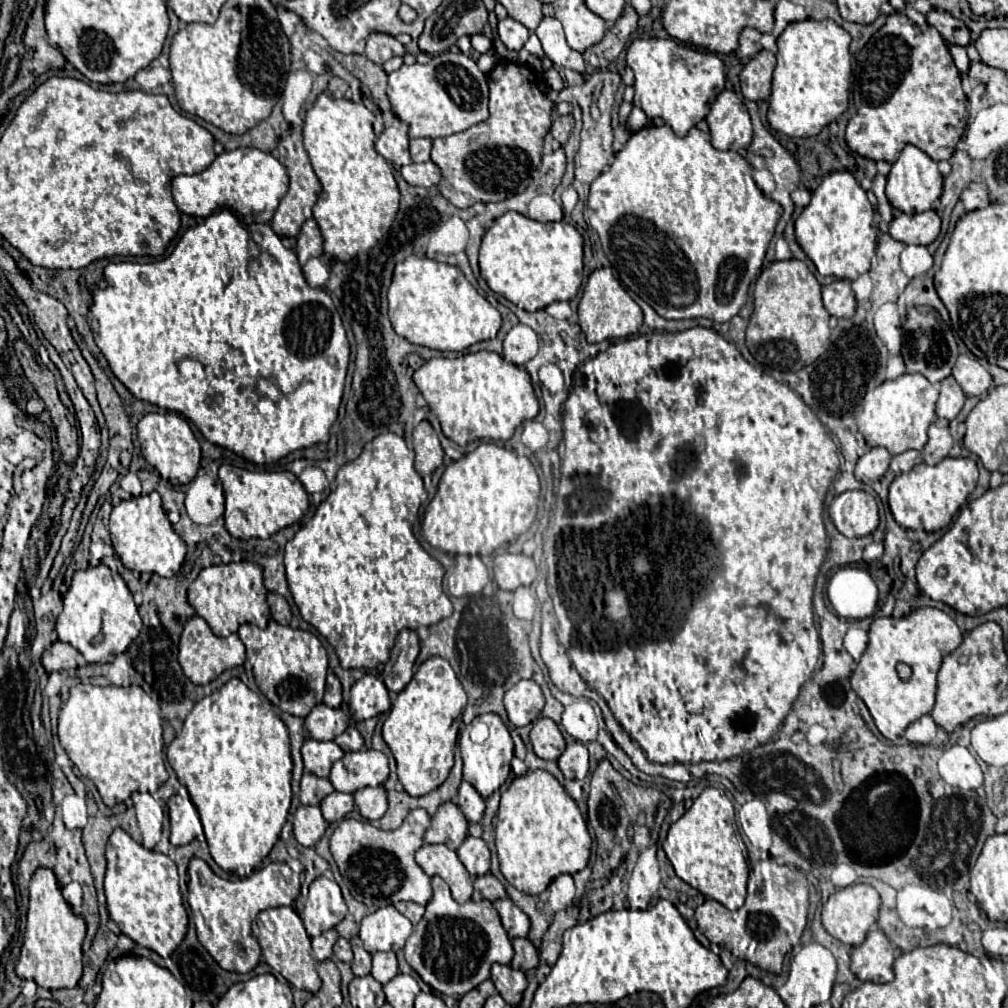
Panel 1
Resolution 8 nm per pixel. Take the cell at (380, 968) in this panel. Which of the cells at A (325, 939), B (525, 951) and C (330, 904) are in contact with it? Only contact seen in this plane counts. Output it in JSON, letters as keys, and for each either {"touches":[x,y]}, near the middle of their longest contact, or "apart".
{"A":"apart","B":"apart","C":"apart"}

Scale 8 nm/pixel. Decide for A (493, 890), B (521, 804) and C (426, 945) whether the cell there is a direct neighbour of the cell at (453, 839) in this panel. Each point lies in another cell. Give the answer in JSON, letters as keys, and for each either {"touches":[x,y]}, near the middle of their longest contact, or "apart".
{"A":"apart","B":"apart","C":"apart"}

